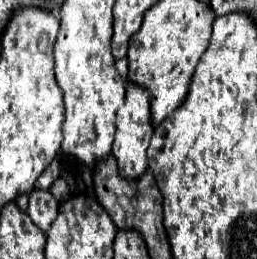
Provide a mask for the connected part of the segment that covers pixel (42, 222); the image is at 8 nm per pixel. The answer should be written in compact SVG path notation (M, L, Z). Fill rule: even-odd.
M33 189L29 193L29 209L27 209L27 213L41 231L47 231L51 227L53 219L57 217L57 209L59 209L59 203L49 191Z

